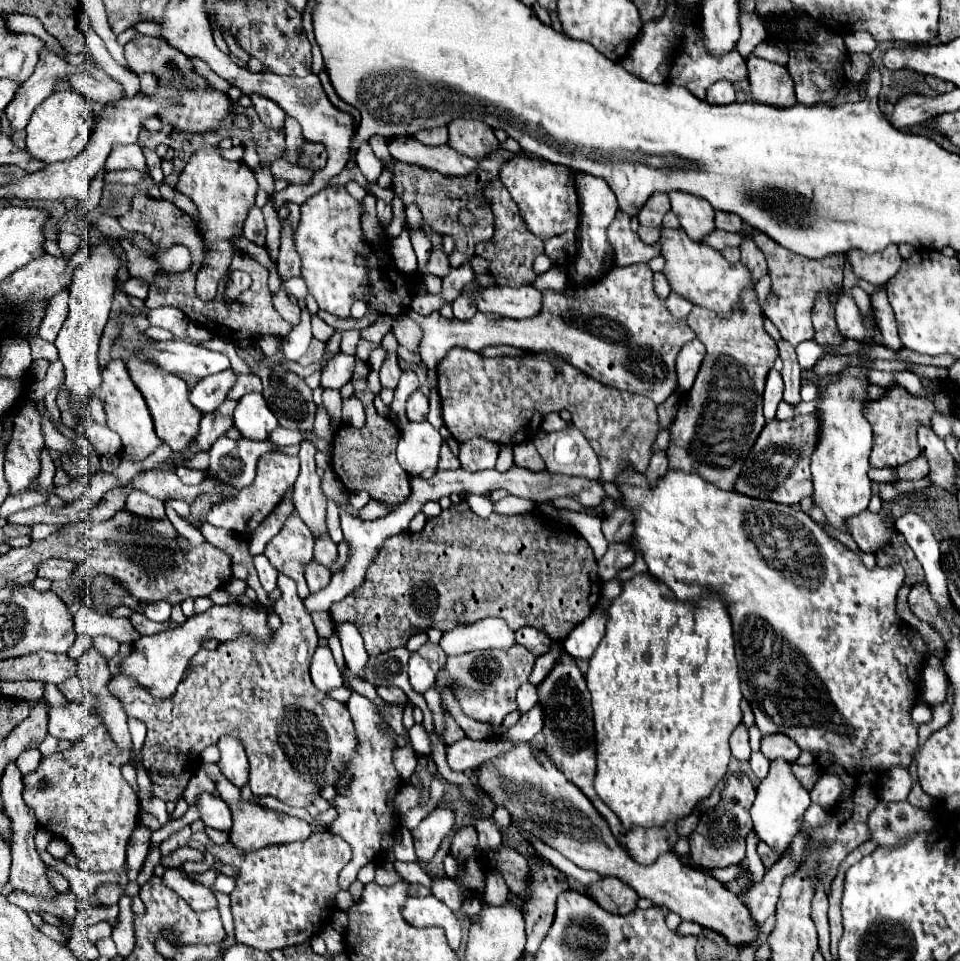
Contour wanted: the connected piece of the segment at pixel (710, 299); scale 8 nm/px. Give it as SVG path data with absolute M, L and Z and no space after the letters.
M663 229L661 231L661 249L665 257L665 277L669 279L669 285L673 291L689 299L693 305L707 307L723 317L729 317L735 309L735 305L741 299L741 293L749 287L753 287L753 277L747 265L741 261L733 263L727 261L721 251L709 249L707 245L691 241L683 231L677 229Z

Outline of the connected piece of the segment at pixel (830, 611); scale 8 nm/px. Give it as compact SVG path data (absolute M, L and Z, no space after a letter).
M627 463L621 473L617 473L615 481L613 481L621 493L621 501L613 499L613 497L605 497L603 503L597 507L597 515L601 519L607 519L613 511L617 511L619 507L623 507L625 511L629 511L633 515L633 537L627 541L633 549L641 551L649 573L653 573L659 581L663 581L665 585L669 585L673 589L673 593L677 595L677 599L681 601L697 601L697 597L701 597L703 593L707 593L709 589L715 589L723 595L731 621L733 621L733 631L735 631L735 649L737 649L737 661L739 661L739 677L741 677L741 687L743 687L743 697L749 701L753 713L755 713L755 725L759 727L761 735L775 735L775 733L783 733L787 737L791 737L801 749L807 749L811 753L817 753L817 765L821 765L823 769L837 773L843 777L845 789L843 795L839 797L835 811L822 810L816 804L810 804L804 813L803 823L799 832L809 833L811 841L809 841L809 849L813 849L813 845L817 845L817 841L825 841L827 849L825 849L825 861L821 861L821 873L817 873L817 881L825 881L827 885L833 881L839 863L847 857L847 853L851 853L855 847L859 847L861 843L865 843L869 839L869 829L867 829L867 817L869 813L875 809L877 805L877 791L879 791L879 783L881 777L885 773L879 771L889 771L895 765L909 765L911 763L911 755L917 749L917 723L911 721L911 709L913 705L913 697L919 695L919 683L921 683L921 671L917 665L917 653L911 649L909 639L907 639L907 625L901 623L901 619L895 613L895 597L897 591L905 579L905 573L899 565L893 565L889 569L867 569L861 561L861 557L857 553L853 553L849 547L845 547L843 543L839 543L837 539L833 539L831 535L825 533L825 529L821 529L821 525L817 525L807 513L801 511L801 507L797 505L781 505L775 501L761 501L761 499L753 499L747 497L743 493L737 491L723 491L717 485L711 485L709 481L701 479L697 473L693 475L685 475L682 471L668 470L664 477L657 479L657 483L651 487L647 481L647 475L637 471L631 463Z

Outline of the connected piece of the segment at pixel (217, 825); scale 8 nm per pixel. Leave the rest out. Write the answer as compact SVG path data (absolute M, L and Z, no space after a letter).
M201 793L195 801L195 807L201 813L201 819L207 827L229 831L231 829L231 813L225 801L213 793Z

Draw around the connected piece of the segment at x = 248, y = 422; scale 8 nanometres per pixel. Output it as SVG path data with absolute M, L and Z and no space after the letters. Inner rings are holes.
M249 393L241 397L233 419L241 435L251 441L265 441L267 435L277 427L277 417L267 407L263 393Z

